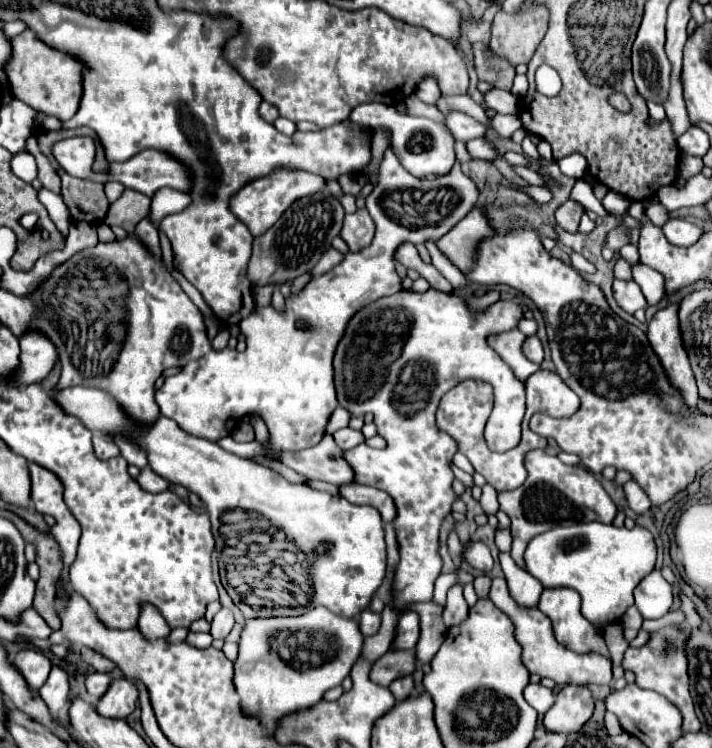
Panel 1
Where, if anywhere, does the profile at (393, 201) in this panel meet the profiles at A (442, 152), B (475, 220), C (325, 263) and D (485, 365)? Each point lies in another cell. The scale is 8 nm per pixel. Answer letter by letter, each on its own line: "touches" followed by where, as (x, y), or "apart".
A: touches (403, 165)
B: touches (455, 225)
C: touches (330, 268)
D: touches (343, 334)

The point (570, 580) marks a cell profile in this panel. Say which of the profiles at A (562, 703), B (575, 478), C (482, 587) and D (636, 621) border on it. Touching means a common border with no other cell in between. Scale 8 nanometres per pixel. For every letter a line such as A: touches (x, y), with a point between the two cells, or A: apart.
A: apart
B: touches (558, 526)
C: apart
D: touches (624, 612)

